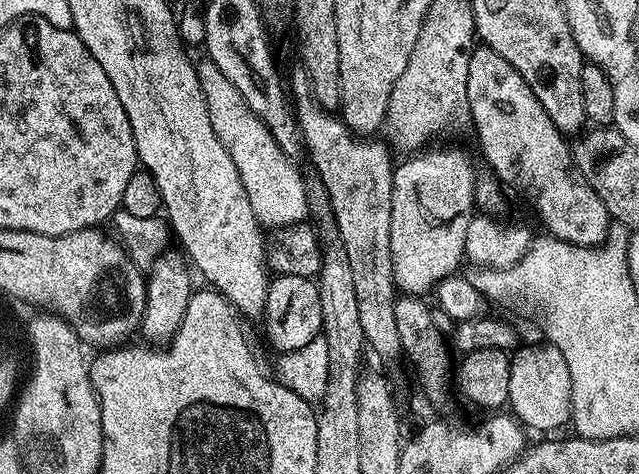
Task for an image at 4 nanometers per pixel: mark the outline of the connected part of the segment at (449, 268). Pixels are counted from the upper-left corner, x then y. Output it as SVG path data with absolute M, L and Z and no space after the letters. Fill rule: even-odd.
M437 146L414 153L393 171L391 196L391 260L393 281L405 296L425 296L429 289L440 287L444 278L458 273L457 265L465 258L467 228L475 217L475 195L478 175L473 175L473 162L465 150L457 146Z

